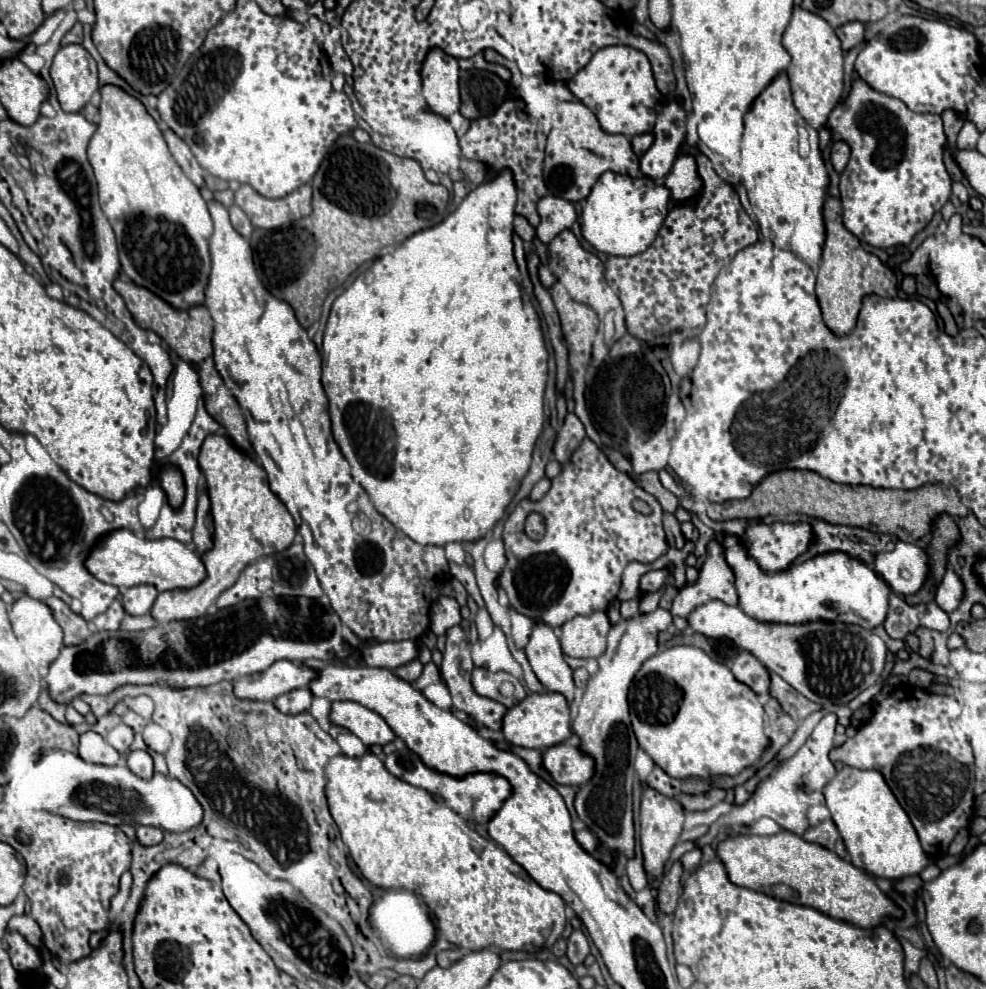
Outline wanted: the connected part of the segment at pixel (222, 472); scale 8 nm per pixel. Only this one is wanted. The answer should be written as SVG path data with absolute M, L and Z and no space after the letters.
M210 434L200 450L200 468L206 474L206 486L214 516L214 548L202 556L208 578L190 590L172 590L158 594L150 616L158 622L192 620L206 614L220 592L230 588L246 564L260 556L282 552L296 536L296 524L282 500L270 490L262 466L240 452L226 436Z

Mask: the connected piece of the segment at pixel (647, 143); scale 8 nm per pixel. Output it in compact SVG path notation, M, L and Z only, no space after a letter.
M646 132L646 134L640 134L640 136L634 136L632 140L632 148L634 148L634 152L638 154L638 156L642 156L652 144L654 144L654 134L650 134L650 132Z

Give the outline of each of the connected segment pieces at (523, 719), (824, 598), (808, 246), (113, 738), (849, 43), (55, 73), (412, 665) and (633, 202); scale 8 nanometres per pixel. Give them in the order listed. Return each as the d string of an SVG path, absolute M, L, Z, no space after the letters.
M544 692L544 694L528 694L522 702L512 706L502 718L502 734L512 746L546 750L554 744L564 742L570 736L570 708L562 694Z
M728 534L724 538L724 548L726 562L730 562L736 574L740 608L758 622L806 624L816 620L832 622L840 618L846 624L858 624L866 630L874 630L886 620L890 588L872 568L842 552L822 554L784 572L766 574L750 556L746 556L746 548L740 544L738 536Z
M780 72L760 92L744 114L744 134L740 136L736 162L702 144L698 127L697 135L689 135L687 130L686 133L686 143L694 144L710 160L720 179L736 188L740 204L751 206L749 213L754 216L760 236L772 240L778 248L796 252L808 266L820 260L824 246L822 202L828 188L828 170L818 150L818 132L810 128L792 102L786 72Z
M118 724L116 728L112 728L106 736L108 744L114 746L118 752L128 752L130 744L134 740L134 730L128 724Z
M848 22L848 24L840 26L840 28L836 28L836 36L842 42L842 50L848 52L850 48L854 48L856 44L862 42L862 38L864 38L864 24Z
M62 46L50 66L50 76L64 112L80 112L98 90L94 58L80 46Z
M410 660L408 664L402 664L394 670L394 674L406 682L414 682L422 674L422 664L418 660Z
M604 172L592 186L590 196L582 203L581 235L593 248L612 256L634 256L644 252L656 238L670 204L666 186L658 186L650 178L630 178L614 172Z

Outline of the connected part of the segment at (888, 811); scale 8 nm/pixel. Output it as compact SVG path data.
M844 766L824 786L826 806L832 820L846 844L850 860L856 868L886 880L900 880L904 876L920 874L928 866L930 858L922 850L916 830L896 796L888 788L884 776L878 770L860 770Z

